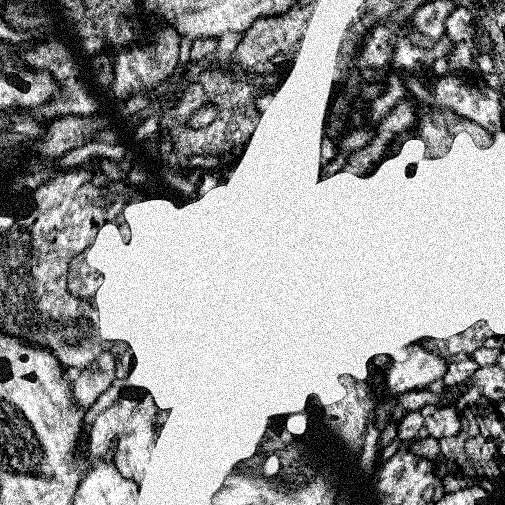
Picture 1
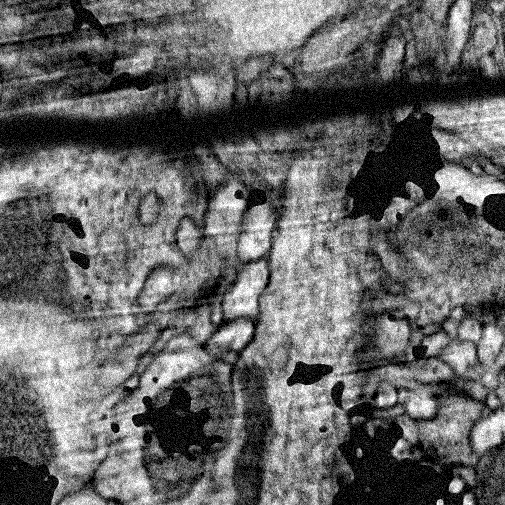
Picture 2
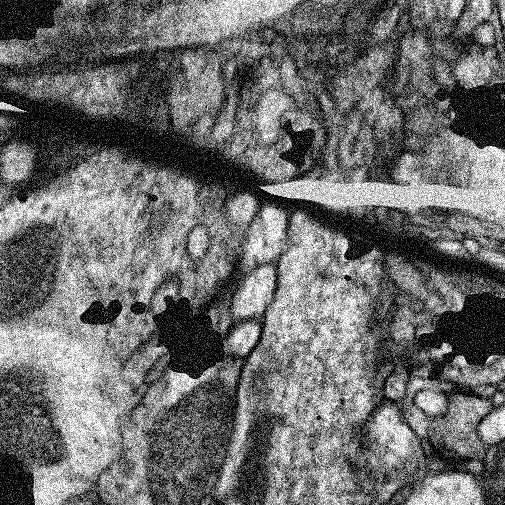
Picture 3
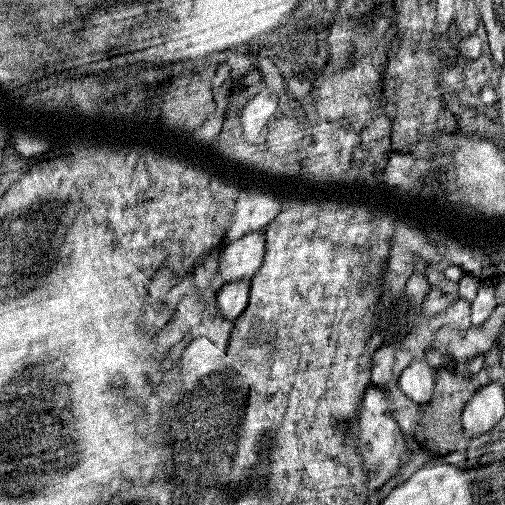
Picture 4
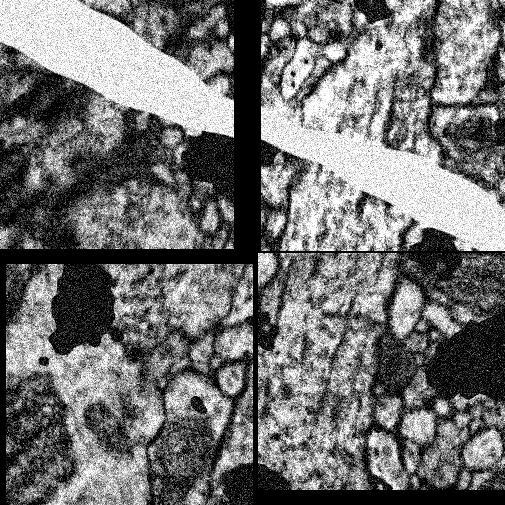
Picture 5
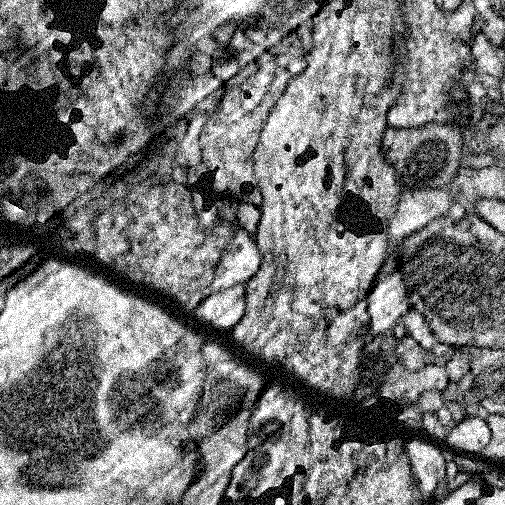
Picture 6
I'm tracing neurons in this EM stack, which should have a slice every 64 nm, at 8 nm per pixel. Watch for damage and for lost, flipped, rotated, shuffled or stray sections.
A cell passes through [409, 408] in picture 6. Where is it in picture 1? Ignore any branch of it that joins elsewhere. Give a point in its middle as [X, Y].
[446, 422]

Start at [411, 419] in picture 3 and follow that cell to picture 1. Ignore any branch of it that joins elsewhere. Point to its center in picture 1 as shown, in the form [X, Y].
[427, 447]

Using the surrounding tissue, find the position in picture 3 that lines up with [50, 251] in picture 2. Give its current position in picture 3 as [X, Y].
[56, 285]

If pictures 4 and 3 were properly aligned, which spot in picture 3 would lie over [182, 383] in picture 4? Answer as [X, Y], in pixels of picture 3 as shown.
[167, 398]

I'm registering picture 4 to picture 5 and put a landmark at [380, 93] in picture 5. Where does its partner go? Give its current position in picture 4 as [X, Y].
[342, 131]

